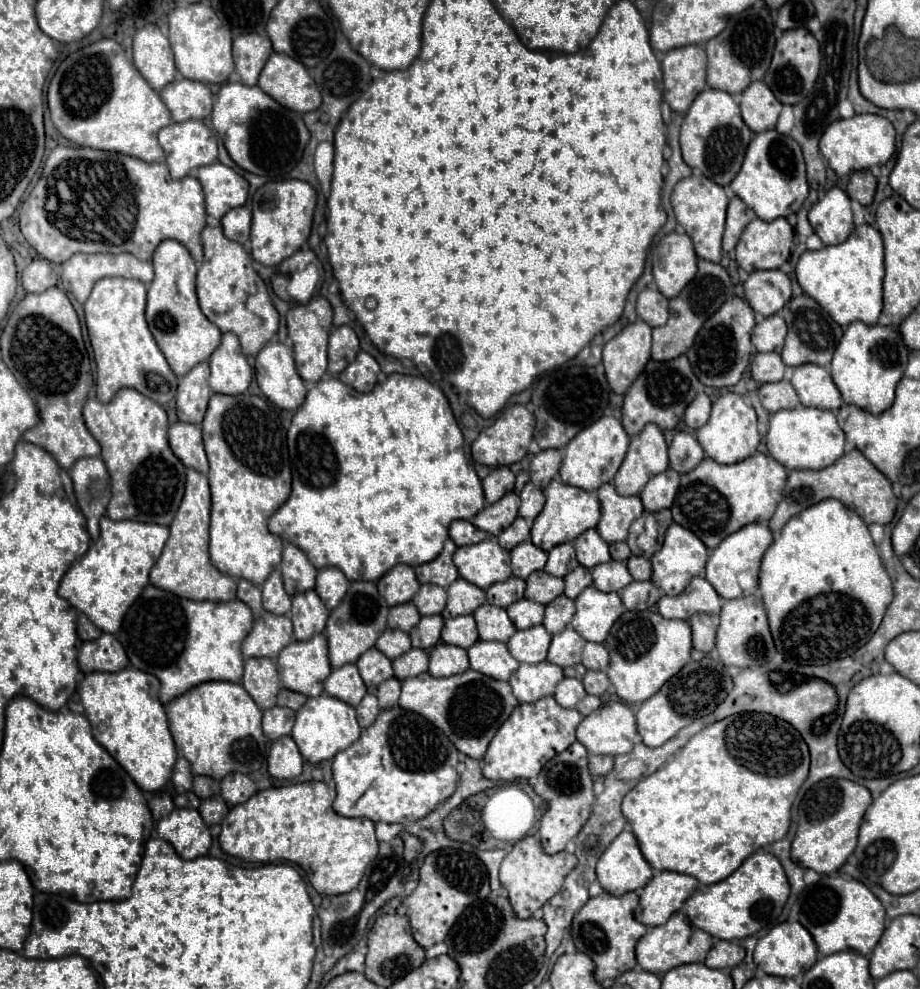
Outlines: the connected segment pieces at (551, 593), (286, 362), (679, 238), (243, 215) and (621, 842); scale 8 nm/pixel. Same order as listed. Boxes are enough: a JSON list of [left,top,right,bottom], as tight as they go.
[[525,571,563,605],[255,341,305,409],[653,233,697,299],[221,207,251,245],[597,831,653,895]]

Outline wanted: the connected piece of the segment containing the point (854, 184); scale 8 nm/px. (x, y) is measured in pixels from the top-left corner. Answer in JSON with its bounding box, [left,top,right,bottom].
[847,171,875,205]

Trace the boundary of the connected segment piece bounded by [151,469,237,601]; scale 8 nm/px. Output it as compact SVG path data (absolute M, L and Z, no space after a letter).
M189 469L185 497L171 523L171 535L165 543L161 557L151 569L151 583L163 591L175 593L193 601L231 601L235 599L237 581L223 575L211 565L209 559L209 517L211 517L211 493L209 481L203 473Z

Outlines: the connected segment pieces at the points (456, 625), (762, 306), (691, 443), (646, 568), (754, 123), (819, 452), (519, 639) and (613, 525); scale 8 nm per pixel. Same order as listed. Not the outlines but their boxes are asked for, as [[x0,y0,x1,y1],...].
[[441,615,479,649],[743,269,791,317],[669,433,703,473],[627,557,653,581],[741,81,783,133],[755,405,845,471],[507,625,551,663],[597,483,643,543]]

